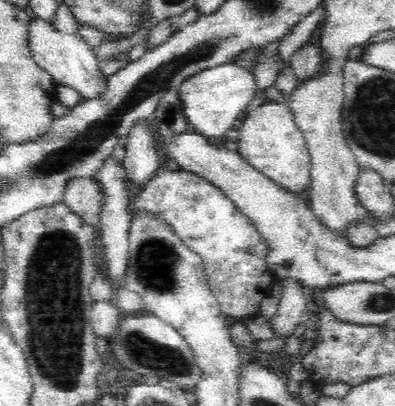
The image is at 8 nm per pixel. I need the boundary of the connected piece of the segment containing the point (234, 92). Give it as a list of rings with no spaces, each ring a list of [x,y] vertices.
[[[230,63],[193,75],[183,82],[179,89],[182,113],[186,116],[189,129],[205,138],[222,137],[237,127],[247,112],[247,105],[260,91],[251,72]]]

